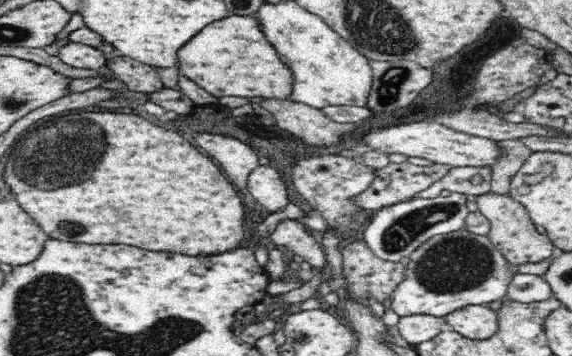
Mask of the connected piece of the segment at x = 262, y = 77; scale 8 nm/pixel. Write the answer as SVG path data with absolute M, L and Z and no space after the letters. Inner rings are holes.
M227 16L208 24L178 52L178 70L205 88L209 94L241 98L290 99L292 70L267 40L257 17Z

